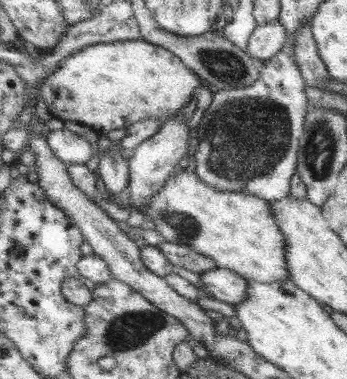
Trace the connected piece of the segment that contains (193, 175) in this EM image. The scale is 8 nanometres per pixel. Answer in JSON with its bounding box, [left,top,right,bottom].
[145,169,291,283]

